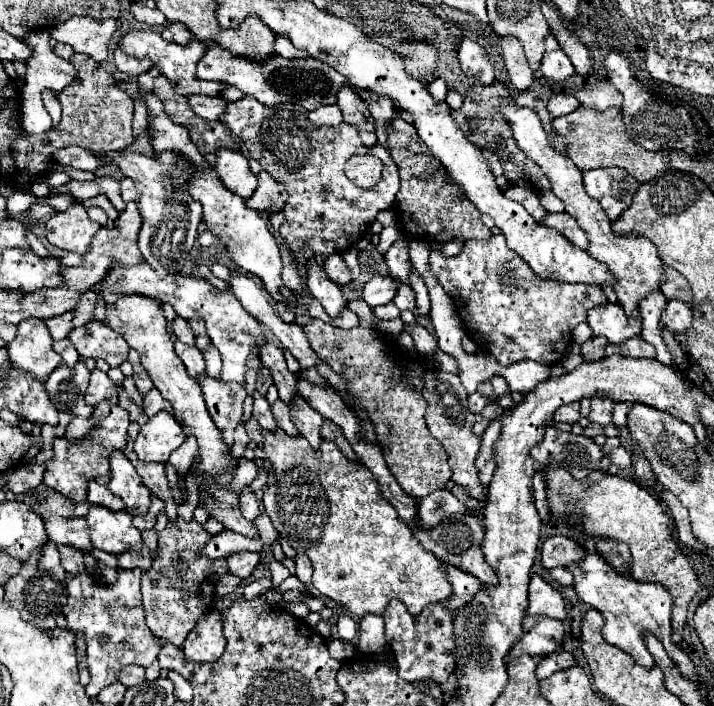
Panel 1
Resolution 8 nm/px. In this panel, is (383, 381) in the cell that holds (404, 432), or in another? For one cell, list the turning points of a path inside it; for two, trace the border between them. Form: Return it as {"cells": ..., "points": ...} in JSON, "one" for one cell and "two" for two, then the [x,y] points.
{"cells":"one","points":[[390,413]]}

